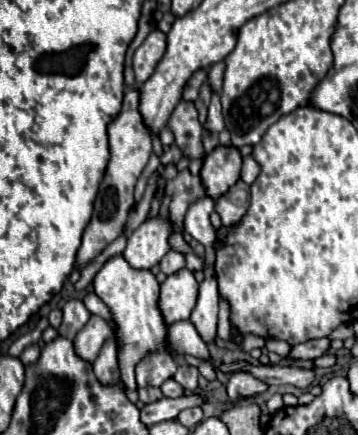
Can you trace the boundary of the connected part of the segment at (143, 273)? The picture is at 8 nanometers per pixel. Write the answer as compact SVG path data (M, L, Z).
M122 254L112 256L104 262L104 266L94 276L94 292L102 298L102 302L112 310L114 322L118 324L116 338L120 344L120 370L122 370L122 384L128 390L136 390L134 380L134 366L138 360L142 360L148 352L162 352L166 350L164 338L166 338L166 324L158 312L158 292L160 284L156 276L150 270L138 270L132 268Z

